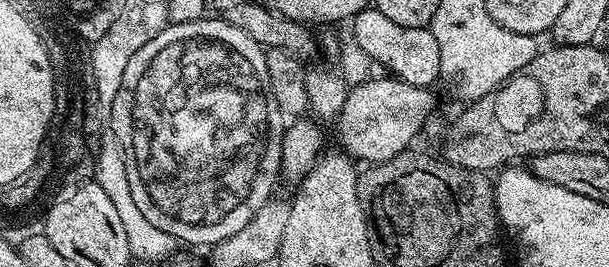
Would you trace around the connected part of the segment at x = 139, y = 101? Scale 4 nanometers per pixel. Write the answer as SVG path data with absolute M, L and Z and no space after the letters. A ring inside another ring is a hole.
M205 16L196 22L189 24L168 24L157 36L153 36L153 40L149 40L149 44L145 44L141 48L137 48L137 52L133 52L133 56L129 60L129 65L125 68L125 76L121 76L121 88L117 88L116 98L112 104L112 128L119 141L119 148L123 152L123 159L125 160L125 176L129 176L129 188L133 192L133 201L137 204L138 210L145 216L145 220L149 220L149 224L161 228L161 232L168 234L172 240L179 238L183 242L189 242L193 246L205 246L205 248L212 248L219 241L225 241L227 237L233 236L244 228L254 218L254 214L265 205L266 202L273 198L271 189L275 186L275 181L280 181L281 171L279 164L281 162L281 144L283 143L283 131L285 129L285 116L279 110L277 100L273 100L273 92L269 88L269 72L265 68L265 50L264 47L259 46L254 40L248 36L241 28L237 28L232 22L224 20L222 17Z

